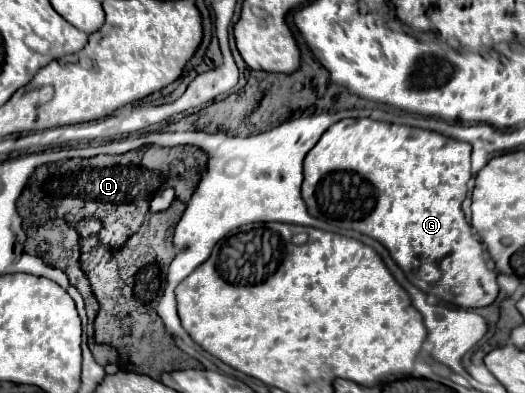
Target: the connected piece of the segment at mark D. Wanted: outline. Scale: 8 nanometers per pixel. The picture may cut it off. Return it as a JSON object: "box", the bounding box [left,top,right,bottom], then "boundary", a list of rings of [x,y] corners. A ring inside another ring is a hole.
{"box":[18,146,208,366],"boundary":[[[144,146],[138,150],[130,150],[126,154],[116,156],[94,156],[94,158],[72,158],[48,166],[40,166],[30,178],[28,188],[18,198],[18,214],[22,216],[22,228],[28,236],[24,252],[40,256],[48,266],[60,268],[68,274],[72,286],[76,286],[84,298],[88,317],[88,346],[98,364],[106,366],[110,362],[118,362],[118,352],[112,346],[96,344],[94,339],[94,320],[98,314],[98,302],[90,290],[88,278],[80,270],[80,234],[76,230],[78,222],[84,218],[96,218],[102,222],[102,230],[98,238],[102,246],[108,250],[118,250],[126,244],[130,236],[134,236],[146,214],[150,212],[150,200],[156,192],[166,186],[176,186],[178,180],[178,200],[188,202],[202,172],[208,164],[208,154],[196,146],[176,146],[176,148],[160,148],[160,146]]]}

